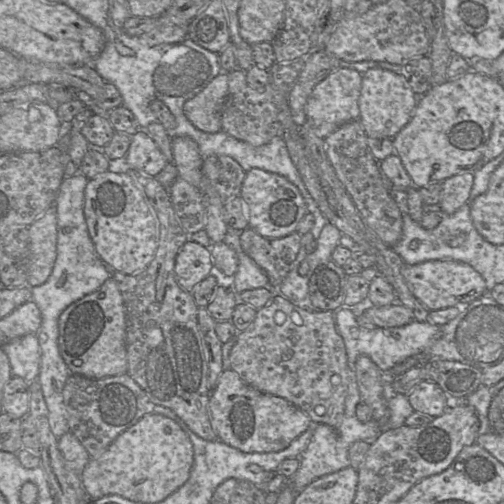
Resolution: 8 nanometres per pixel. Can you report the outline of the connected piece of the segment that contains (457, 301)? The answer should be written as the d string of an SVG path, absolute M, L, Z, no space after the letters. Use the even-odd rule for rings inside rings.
M431 260L407 265L404 278L413 295L430 311L466 305L489 292L485 280L472 266L453 260Z

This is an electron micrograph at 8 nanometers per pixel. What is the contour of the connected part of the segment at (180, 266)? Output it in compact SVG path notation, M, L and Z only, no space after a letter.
M189 240L180 249L175 261L175 275L178 284L187 292L211 275L214 267L211 248Z

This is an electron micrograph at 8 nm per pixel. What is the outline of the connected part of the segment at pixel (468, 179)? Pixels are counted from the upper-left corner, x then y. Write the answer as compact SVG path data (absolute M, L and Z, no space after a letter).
M461 173L442 181L440 199L441 211L453 214L464 203L468 202L474 182L473 173Z

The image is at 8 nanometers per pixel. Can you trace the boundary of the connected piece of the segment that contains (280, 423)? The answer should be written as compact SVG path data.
M232 369L224 370L219 379L218 382L213 389L210 399L209 399L209 415L212 422L212 426L217 434L217 437L219 440L223 441L224 443L239 449L242 452L245 453L267 453L267 452L280 452L284 449L286 449L296 438L298 438L301 434L303 434L306 430L309 428L313 428L314 431L314 424L310 417L303 412L301 409L296 407L293 403L288 401L287 399L271 394L265 394L263 392L260 392L256 390L255 388L247 385L240 377L239 375L233 371Z

